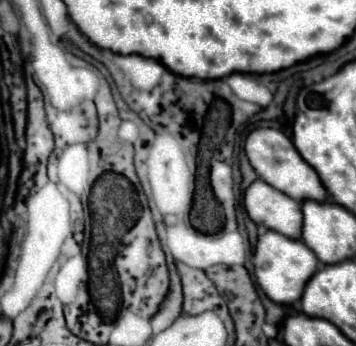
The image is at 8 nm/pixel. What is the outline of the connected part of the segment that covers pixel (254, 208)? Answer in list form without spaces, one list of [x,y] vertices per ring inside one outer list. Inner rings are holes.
[[[256,179],[244,191],[244,209],[256,225],[274,229],[290,239],[300,239],[300,203],[274,189],[266,181]]]

